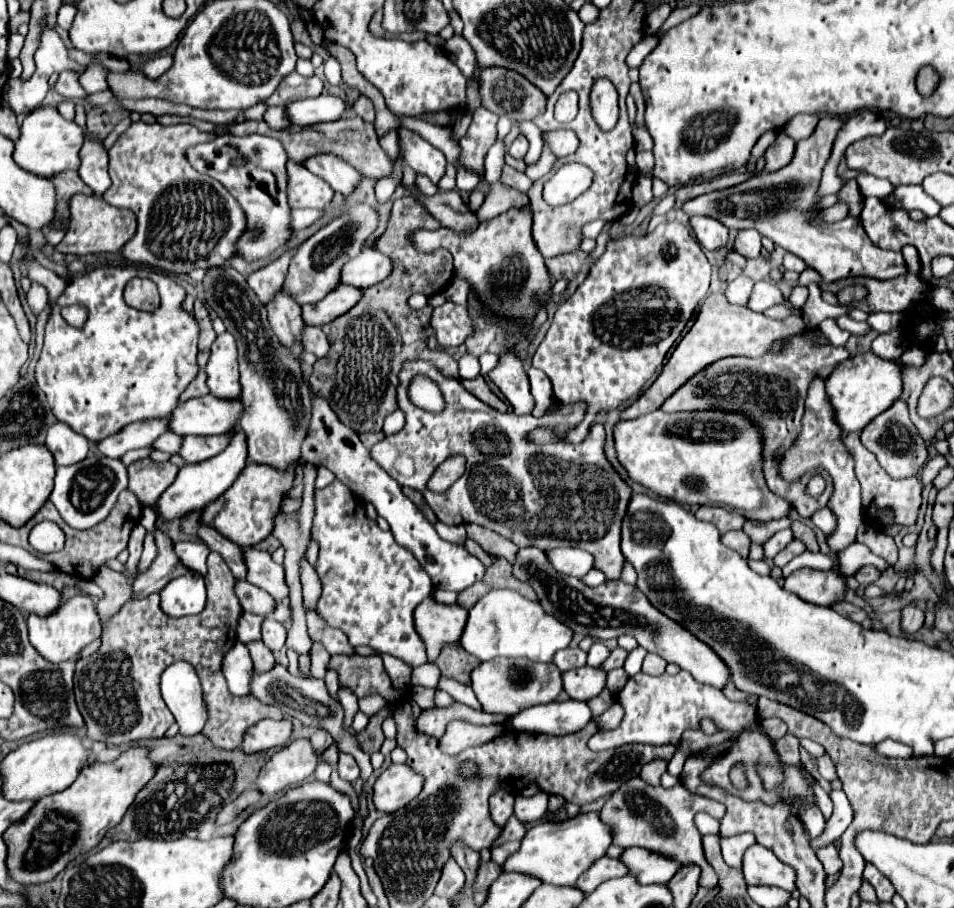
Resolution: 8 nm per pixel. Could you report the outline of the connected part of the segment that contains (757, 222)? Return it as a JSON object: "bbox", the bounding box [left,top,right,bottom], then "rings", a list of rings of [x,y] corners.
{"bbox":[684,116,906,282],"rings":[[[824,116],[820,118],[814,134],[806,140],[796,142],[796,152],[792,162],[772,174],[760,174],[742,184],[736,184],[726,190],[716,190],[696,200],[684,204],[684,212],[688,216],[704,214],[720,220],[726,228],[742,230],[754,228],[762,236],[770,238],[776,246],[782,246],[786,252],[802,258],[810,268],[814,268],[826,282],[838,282],[844,278],[868,276],[876,280],[888,280],[902,272],[906,272],[904,258],[900,252],[888,252],[876,248],[862,224],[860,218],[844,218],[840,222],[824,222],[818,220],[816,204],[822,200],[818,196],[822,168],[830,158],[830,150],[836,138],[836,132],[842,128],[844,120]]]}

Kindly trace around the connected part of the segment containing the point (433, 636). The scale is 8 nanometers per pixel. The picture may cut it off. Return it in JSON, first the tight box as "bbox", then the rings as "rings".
{"bbox":[414,596,468,662],"rings":[[[434,596],[422,600],[414,610],[414,626],[426,644],[428,660],[434,662],[446,642],[458,644],[468,610],[458,604],[436,602]]]}

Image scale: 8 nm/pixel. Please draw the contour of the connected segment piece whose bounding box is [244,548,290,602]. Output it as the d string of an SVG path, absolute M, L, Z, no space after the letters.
M244 548L244 558L248 560L248 576L246 580L262 590L266 590L270 596L274 596L276 602L288 598L290 590L284 580L284 566L276 564L270 556L270 552L260 552L252 548Z

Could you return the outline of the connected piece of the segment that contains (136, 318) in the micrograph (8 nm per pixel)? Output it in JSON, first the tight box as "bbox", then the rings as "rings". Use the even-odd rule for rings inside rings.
{"bbox":[36,266,200,442],"rings":[[[102,266],[94,268],[88,274],[74,276],[64,294],[58,298],[44,334],[44,348],[36,362],[36,382],[40,390],[46,394],[48,404],[56,420],[68,424],[74,432],[80,432],[92,442],[98,442],[110,434],[116,434],[130,422],[166,418],[168,412],[178,404],[178,396],[186,390],[186,386],[198,376],[198,334],[200,326],[192,312],[184,310],[186,290],[170,276],[162,272],[154,272],[150,268],[138,266]],[[142,276],[150,278],[160,292],[160,306],[154,312],[142,312],[126,306],[122,298],[122,290],[128,280]],[[80,304],[88,308],[88,320],[82,328],[70,326],[62,316],[62,306]]]}

